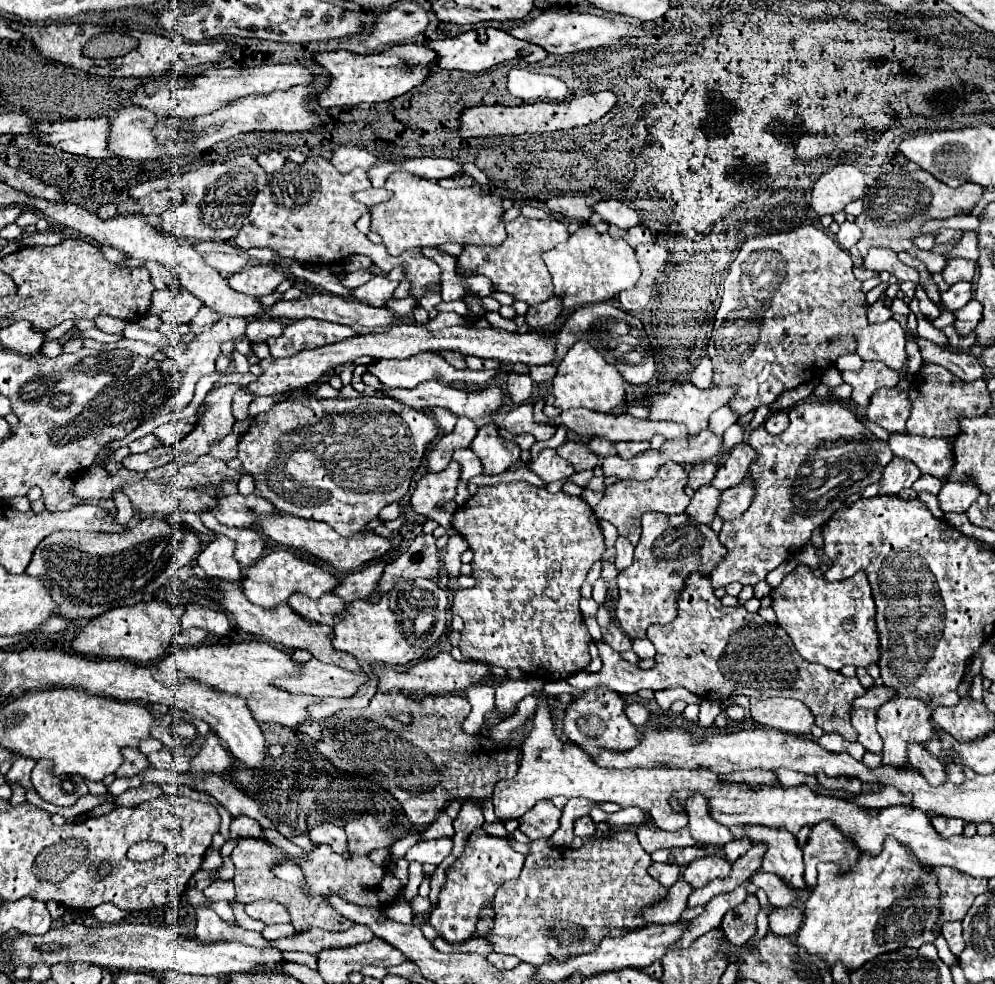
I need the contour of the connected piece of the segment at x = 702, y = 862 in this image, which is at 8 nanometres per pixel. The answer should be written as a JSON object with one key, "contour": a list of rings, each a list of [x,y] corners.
{"contour":[[[706,856],[706,858],[698,858],[694,862],[690,862],[684,870],[684,880],[694,888],[702,888],[708,882],[712,882],[714,878],[726,878],[730,876],[730,862],[726,862],[720,856]]]}

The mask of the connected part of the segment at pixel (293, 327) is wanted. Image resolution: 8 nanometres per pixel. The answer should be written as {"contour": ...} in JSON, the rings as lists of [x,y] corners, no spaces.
{"contour":[[[298,320],[294,324],[284,326],[284,332],[278,338],[270,338],[270,354],[276,358],[288,358],[302,350],[334,344],[346,338],[352,338],[356,332],[350,326],[330,324],[330,322],[316,322],[316,320]]]}

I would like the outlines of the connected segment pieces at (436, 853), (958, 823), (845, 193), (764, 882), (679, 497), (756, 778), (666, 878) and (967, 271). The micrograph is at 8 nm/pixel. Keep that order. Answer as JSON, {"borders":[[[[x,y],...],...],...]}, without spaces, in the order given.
{"borders":[[[[436,838],[436,840],[424,840],[412,846],[406,852],[408,862],[420,862],[420,864],[434,864],[438,866],[452,850],[452,840],[450,838]]],[[[938,816],[938,818],[932,820],[932,826],[940,832],[940,836],[950,838],[950,836],[962,834],[962,830],[964,830],[964,820],[960,820],[960,818],[944,818],[944,816]]],[[[834,166],[834,170],[822,174],[818,186],[814,186],[812,208],[818,216],[836,214],[844,210],[848,202],[862,198],[864,190],[868,190],[866,176],[856,166]]],[[[756,872],[752,876],[752,884],[762,888],[768,894],[768,900],[772,906],[780,908],[780,906],[790,906],[796,900],[796,892],[792,888],[788,888],[776,874],[768,874],[768,872]]],[[[666,462],[658,474],[652,480],[638,482],[638,480],[618,480],[614,486],[608,486],[604,490],[604,498],[594,508],[594,514],[598,520],[606,520],[618,528],[620,536],[626,536],[634,546],[640,540],[642,526],[640,516],[650,510],[658,510],[664,514],[682,514],[690,502],[690,498],[684,494],[684,486],[688,484],[688,474],[684,468],[674,466],[672,462]]],[[[750,770],[750,772],[736,772],[730,776],[718,776],[718,782],[732,782],[732,784],[748,784],[748,786],[756,786],[756,784],[772,784],[774,774],[772,772],[764,772],[764,770]]],[[[652,862],[648,868],[648,874],[656,878],[664,888],[670,888],[678,878],[680,878],[680,868],[672,864],[656,864]]],[[[956,258],[950,260],[942,272],[944,280],[948,286],[956,284],[956,282],[972,282],[976,272],[976,262],[974,260],[964,260],[964,258]]]]}

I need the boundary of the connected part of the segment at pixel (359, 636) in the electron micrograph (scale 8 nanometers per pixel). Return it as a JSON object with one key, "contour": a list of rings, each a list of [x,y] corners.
{"contour":[[[416,578],[412,582],[396,582],[394,590],[382,594],[378,604],[368,600],[352,602],[344,610],[344,618],[334,626],[334,646],[336,650],[352,654],[362,672],[368,676],[366,686],[362,686],[353,696],[346,698],[323,698],[318,704],[308,706],[308,720],[322,722],[342,709],[360,709],[369,705],[371,698],[376,694],[378,680],[374,676],[374,668],[386,666],[396,668],[404,666],[416,658],[422,658],[436,640],[442,636],[446,628],[446,610],[448,610],[448,594],[438,588],[436,582]]]}

